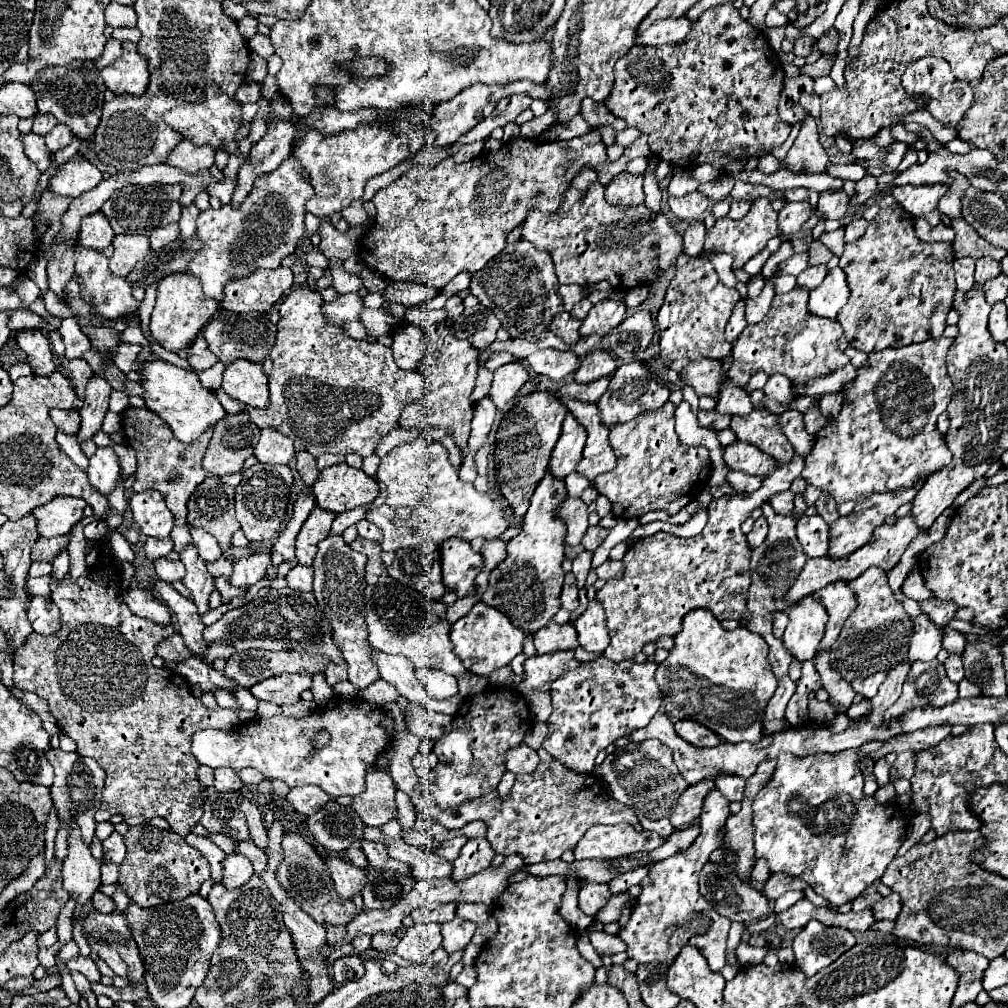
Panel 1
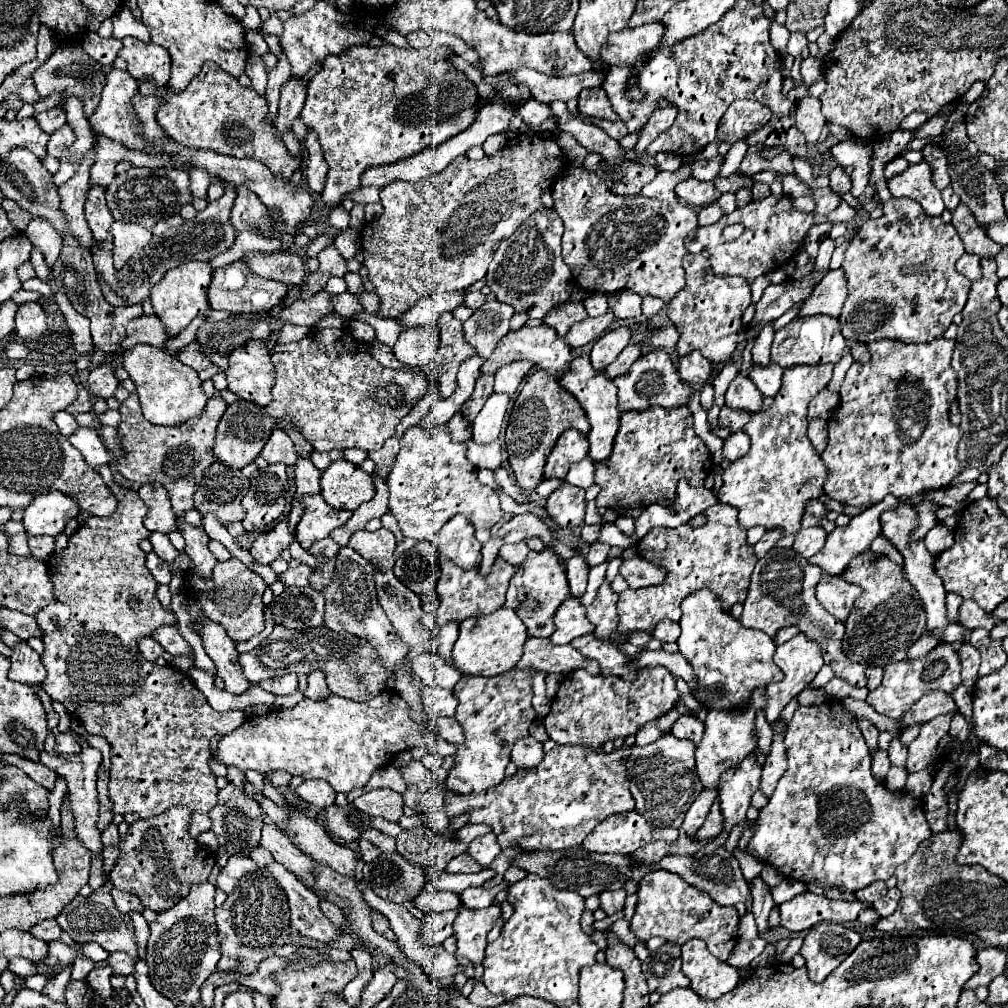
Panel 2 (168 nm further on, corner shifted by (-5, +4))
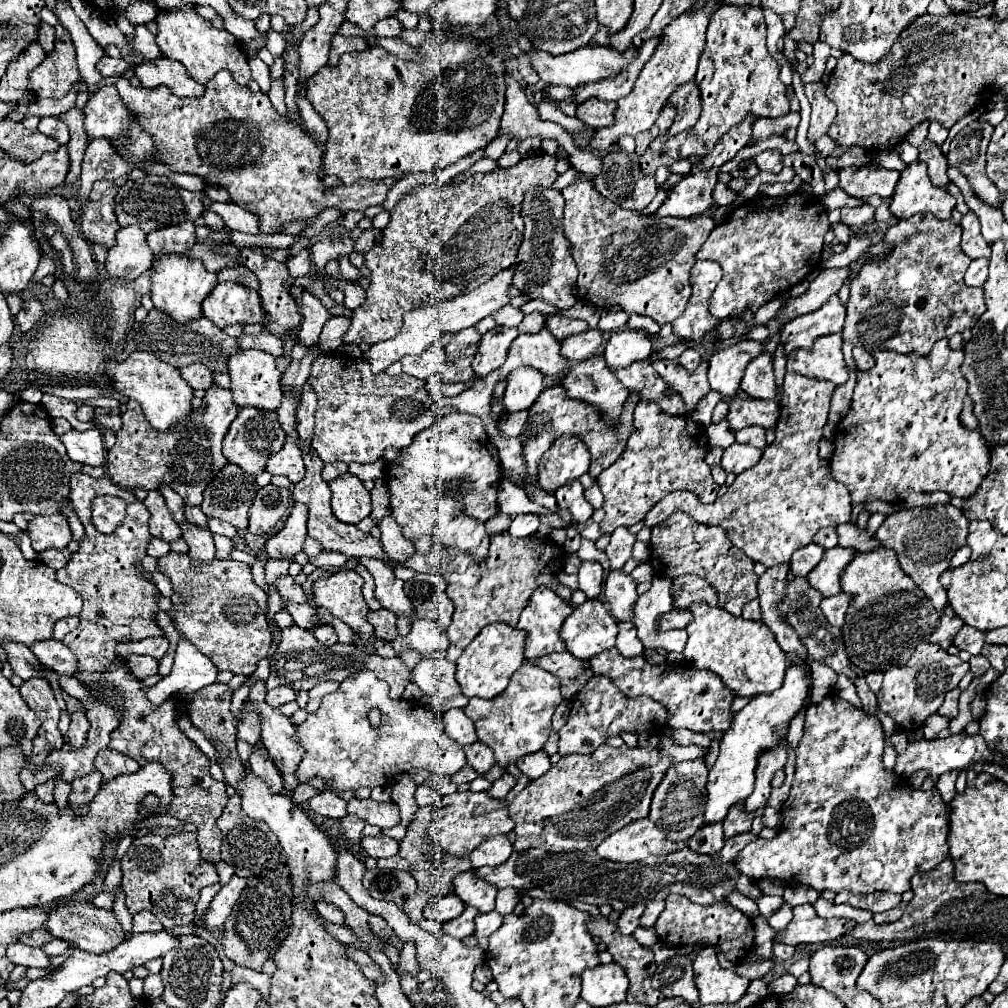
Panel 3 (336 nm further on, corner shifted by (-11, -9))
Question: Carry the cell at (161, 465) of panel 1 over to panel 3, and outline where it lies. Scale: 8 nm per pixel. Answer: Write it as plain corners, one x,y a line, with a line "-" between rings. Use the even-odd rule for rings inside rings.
212,383
202,397
202,405
172,425
168,433
156,433
156,429
148,425
138,401
128,401
126,407
122,427
116,433
116,445
106,455
108,477
122,489
144,487
146,491
152,491
158,489
160,483
166,483
184,499
186,505
200,505
208,481
212,481
212,477
226,465
222,439
240,411
232,401
230,389

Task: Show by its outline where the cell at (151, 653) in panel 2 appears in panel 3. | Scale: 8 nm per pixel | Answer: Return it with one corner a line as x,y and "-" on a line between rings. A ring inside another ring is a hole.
128,655
126,667
138,679
146,679
150,675
158,675
158,661
148,655

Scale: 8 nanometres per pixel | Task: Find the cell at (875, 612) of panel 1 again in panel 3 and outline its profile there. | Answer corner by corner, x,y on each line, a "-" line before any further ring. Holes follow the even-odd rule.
876,547
866,553
856,553
844,573
840,573
842,591
852,595
842,637
848,659
868,671
886,671
892,665
902,665
918,643
930,639
938,613
922,589
900,569
896,553
886,547

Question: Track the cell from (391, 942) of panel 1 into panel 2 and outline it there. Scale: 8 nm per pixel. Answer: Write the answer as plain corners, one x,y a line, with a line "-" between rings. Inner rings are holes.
372,910
372,926
374,926
374,930
376,930
378,934
382,934
384,938
394,940
394,932
390,930
388,920
386,920
386,918
384,918
380,912
376,912
376,910

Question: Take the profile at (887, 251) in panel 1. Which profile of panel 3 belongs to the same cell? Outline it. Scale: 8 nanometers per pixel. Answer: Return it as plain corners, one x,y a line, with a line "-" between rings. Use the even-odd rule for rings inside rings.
916,213
914,217
898,221
896,225
892,225
888,229
886,237
884,237
884,241
888,241
890,245
894,245
894,251
890,253
890,257
884,259
884,261
866,261
860,267
860,271
850,281
850,301
848,301
848,307
846,307
848,315
846,315
846,323
844,323
842,335
848,341
852,341
854,345
862,345
868,353
874,353
876,349
890,349
890,351
896,351
896,353
920,353
920,355
926,355
938,339
944,339
944,337
950,339
956,333
972,329
976,325
976,321
982,317
982,313
984,313
984,289
980,289
980,287
968,287
964,283
964,273
966,273
966,269
968,269
968,265
970,265
972,259
968,259
966,253
960,249
960,233
962,233
962,229
960,229
958,223
954,223
952,219
940,221
940,219
932,217
932,213

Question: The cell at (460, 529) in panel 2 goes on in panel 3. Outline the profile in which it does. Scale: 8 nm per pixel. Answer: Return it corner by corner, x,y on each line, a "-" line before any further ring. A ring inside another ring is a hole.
454,517
438,541
462,551
472,551
474,557
486,557
488,553
488,533
484,523
476,521
474,517

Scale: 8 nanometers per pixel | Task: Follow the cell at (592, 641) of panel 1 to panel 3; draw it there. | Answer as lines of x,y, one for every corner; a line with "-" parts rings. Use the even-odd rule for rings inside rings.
622,569
610,571
604,585
604,597
610,603
610,615
618,623
632,621
632,607
638,599
638,593
636,583
630,575
626,575

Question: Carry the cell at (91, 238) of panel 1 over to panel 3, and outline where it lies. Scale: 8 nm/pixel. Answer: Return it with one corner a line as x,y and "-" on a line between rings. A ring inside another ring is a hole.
96,181
88,195
88,205
78,211
80,231
88,243
100,243
112,247
120,229
114,213
114,195
118,185
114,181

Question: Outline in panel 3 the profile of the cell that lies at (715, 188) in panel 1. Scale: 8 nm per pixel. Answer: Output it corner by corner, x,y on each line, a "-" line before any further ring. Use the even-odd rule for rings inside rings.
770,149
764,151
760,155
756,155
756,165
760,167
760,171
772,171
772,173
780,173
782,171
782,153
778,149

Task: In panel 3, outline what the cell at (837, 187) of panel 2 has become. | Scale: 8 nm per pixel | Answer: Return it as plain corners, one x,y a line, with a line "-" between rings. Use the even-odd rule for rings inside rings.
868,165
862,167
844,167
840,169
840,187
856,197
870,197
870,195
880,195
880,197
890,197
894,193
894,187
898,183
900,173
898,171
888,171
888,169
874,169

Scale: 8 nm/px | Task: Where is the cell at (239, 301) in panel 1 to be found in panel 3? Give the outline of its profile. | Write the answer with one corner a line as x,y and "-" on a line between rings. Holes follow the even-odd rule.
220,283
202,301
202,315
224,329
234,323
264,323
258,291
238,283

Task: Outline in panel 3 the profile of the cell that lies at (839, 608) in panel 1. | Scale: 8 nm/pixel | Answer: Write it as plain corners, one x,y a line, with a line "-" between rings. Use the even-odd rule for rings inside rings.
842,591
842,593
834,595
834,597
822,599
820,609
822,609
822,613
824,613
824,617
828,619
830,625
842,627
842,625
844,625
844,615
846,615
848,605
850,605
850,595

